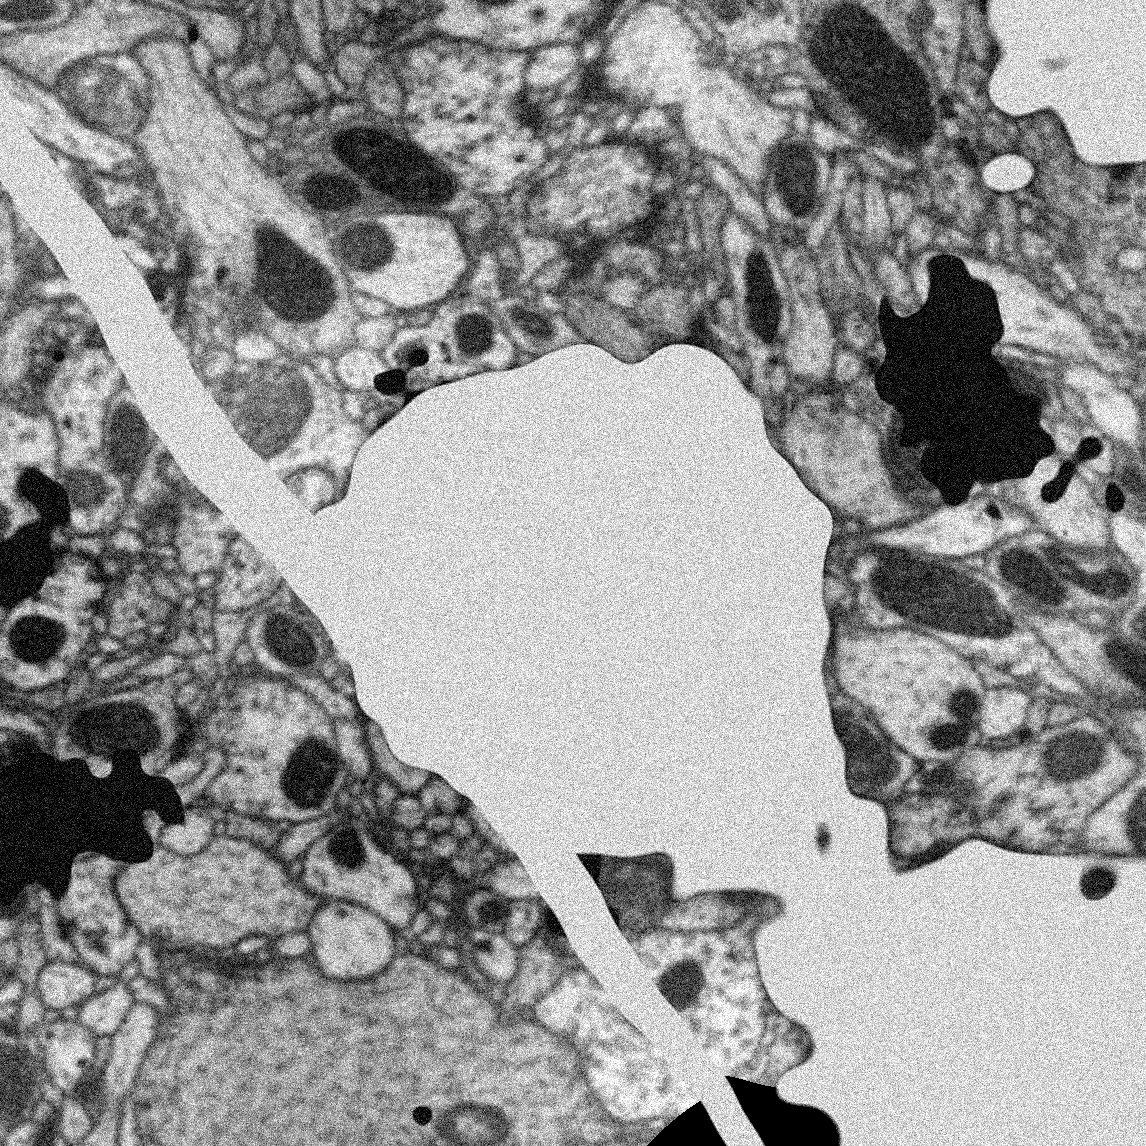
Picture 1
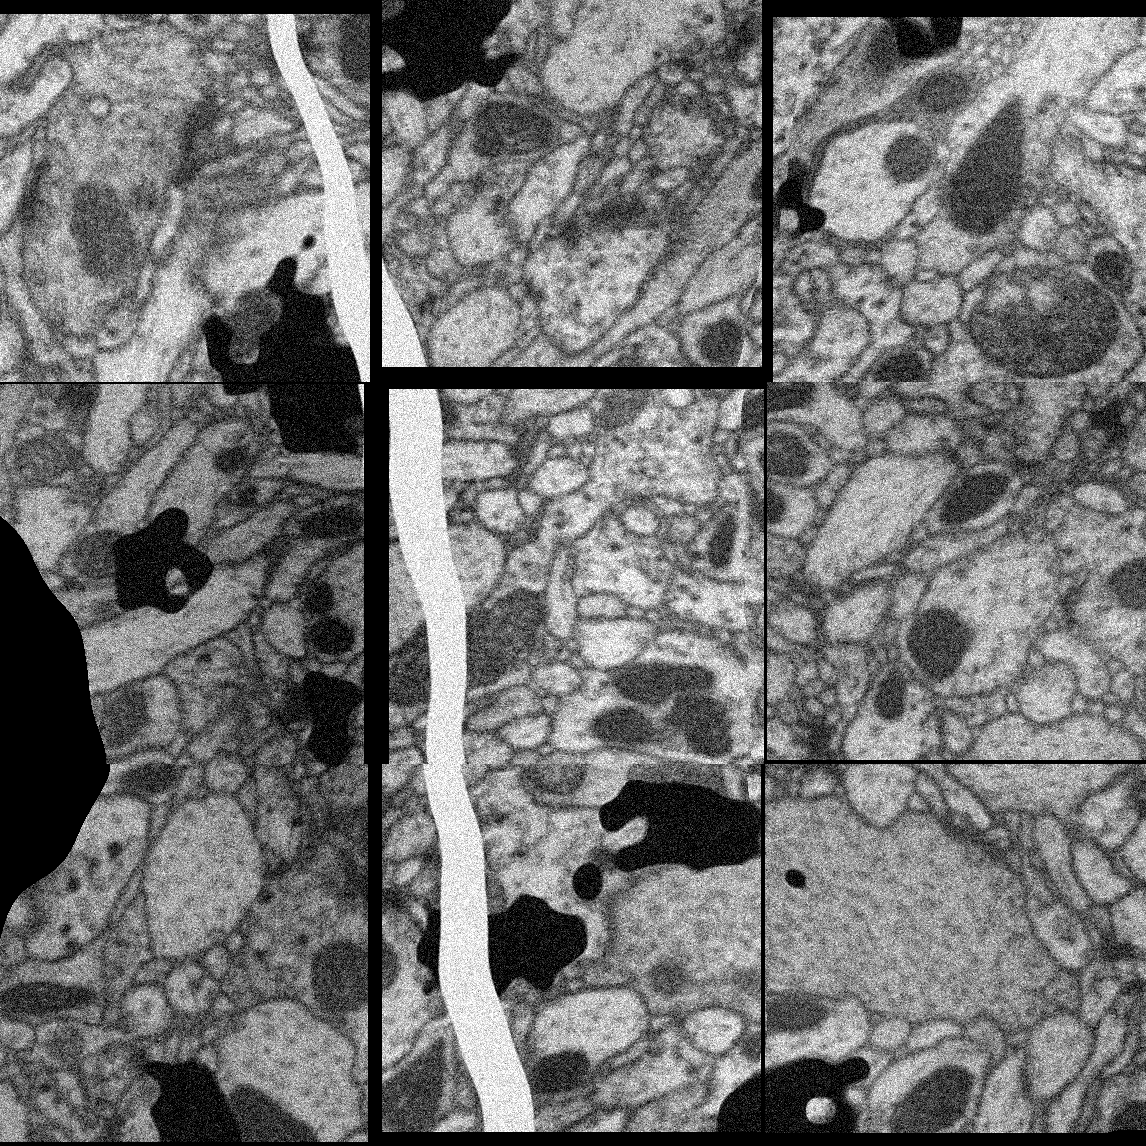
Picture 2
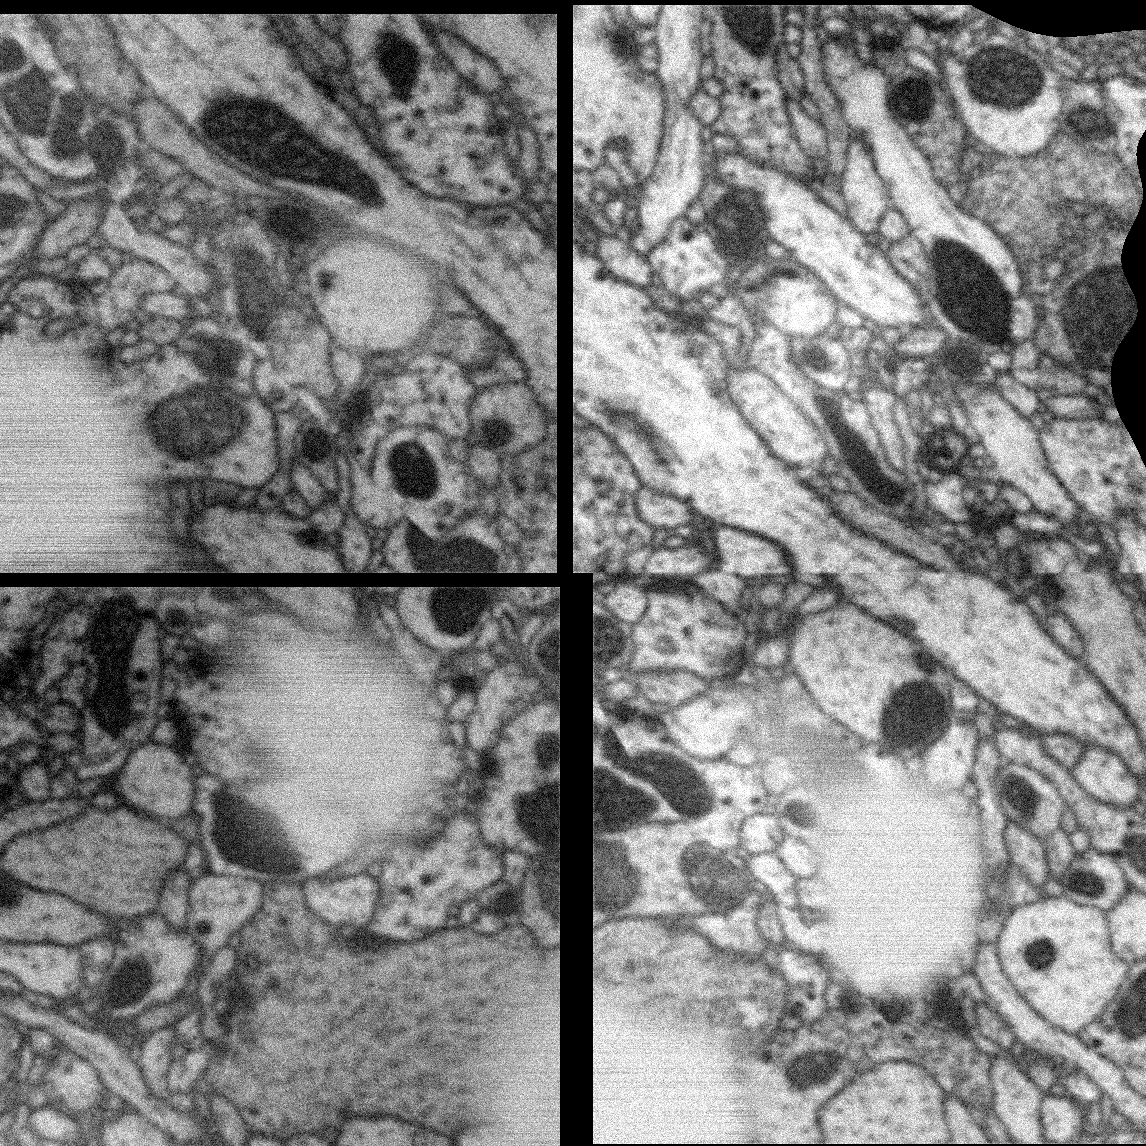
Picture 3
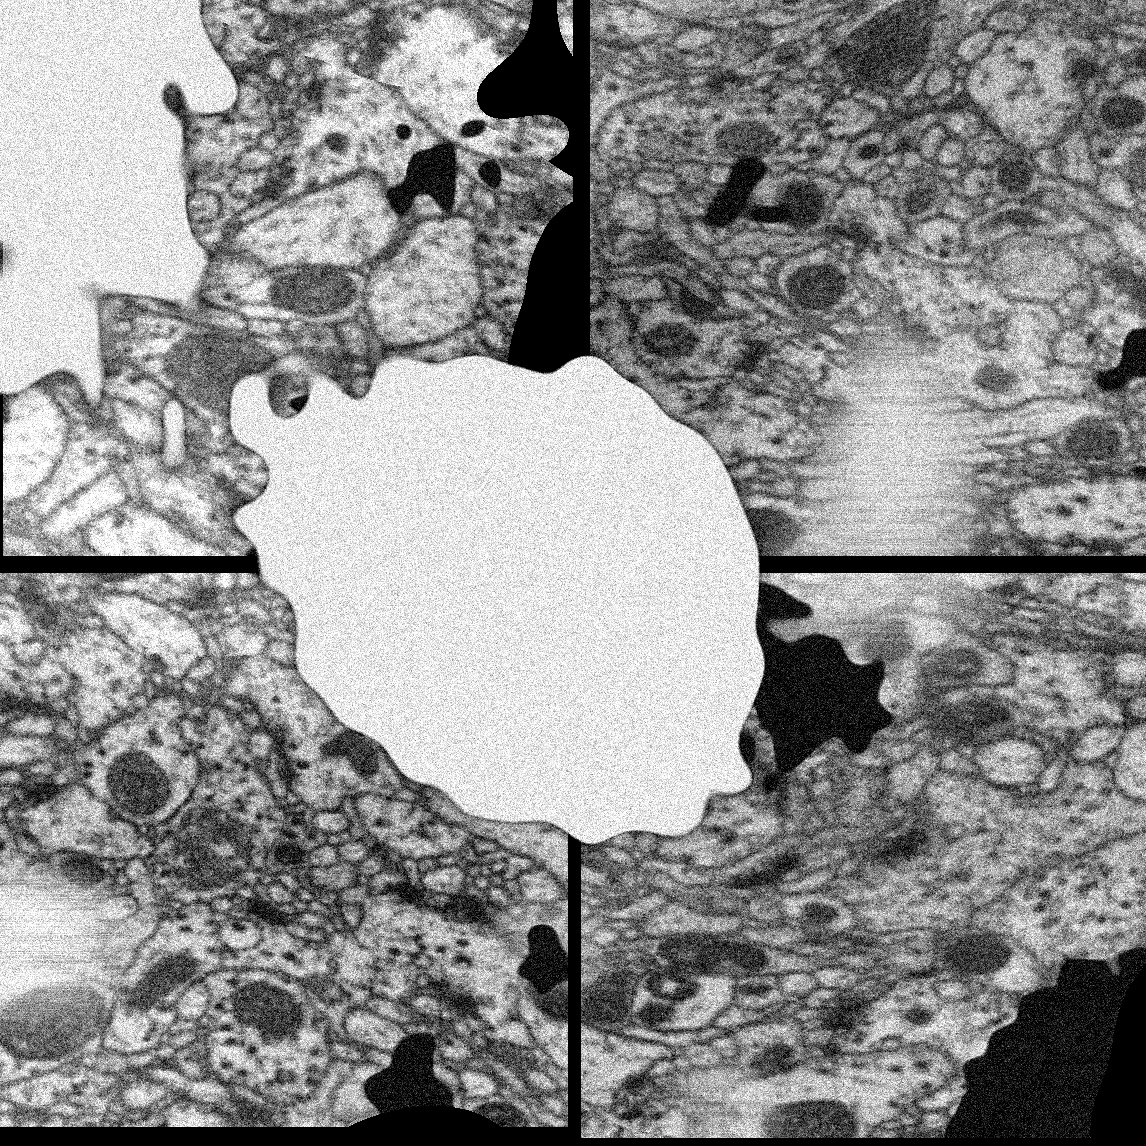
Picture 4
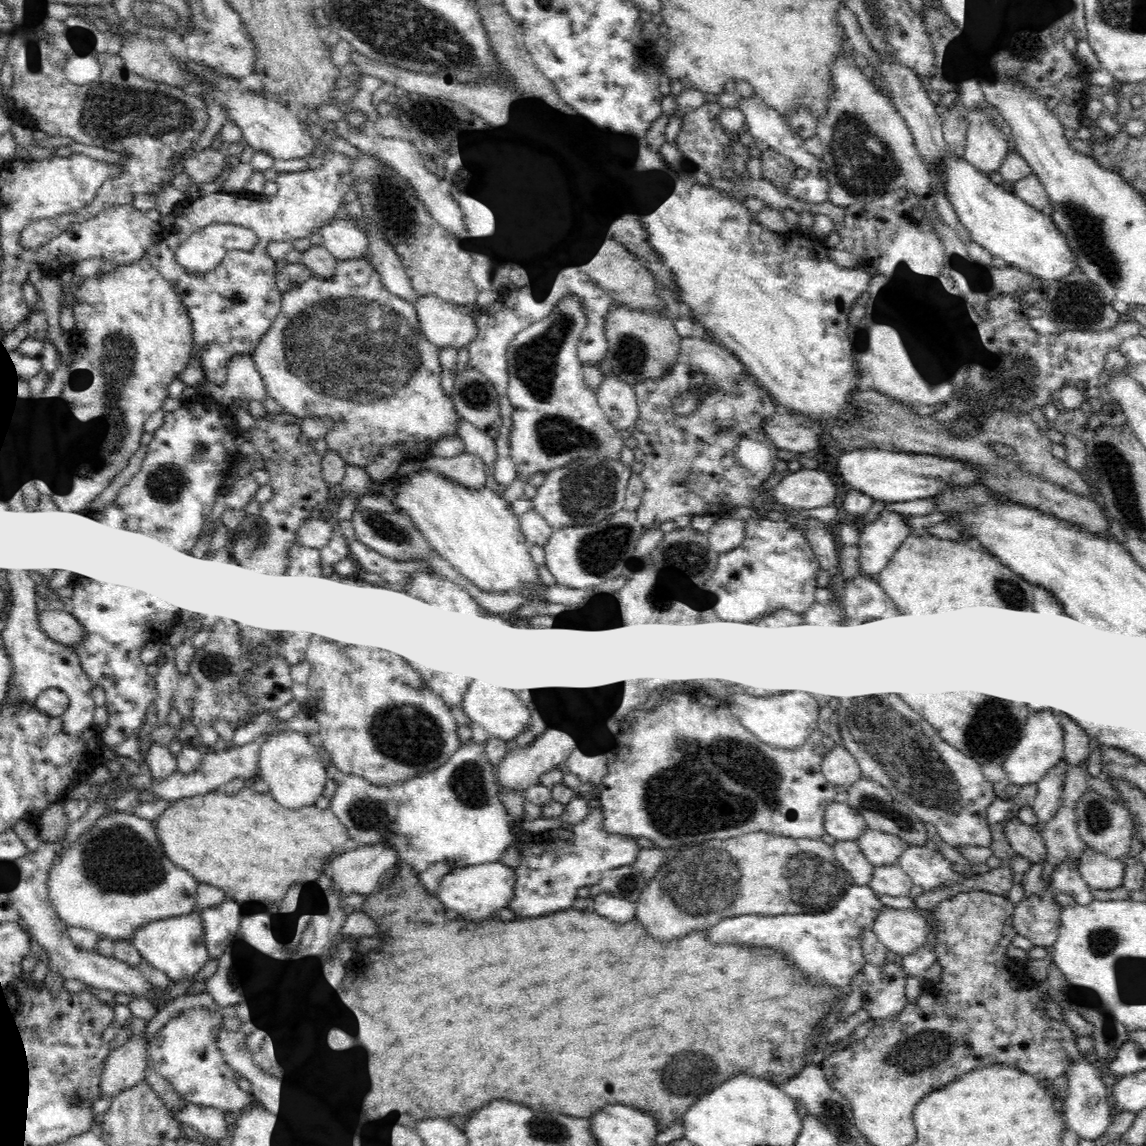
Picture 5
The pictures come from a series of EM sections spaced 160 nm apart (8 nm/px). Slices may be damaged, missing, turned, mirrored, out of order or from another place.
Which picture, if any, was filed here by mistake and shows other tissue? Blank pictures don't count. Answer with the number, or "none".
4

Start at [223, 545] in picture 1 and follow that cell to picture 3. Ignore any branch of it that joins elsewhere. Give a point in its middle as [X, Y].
[164, 422]

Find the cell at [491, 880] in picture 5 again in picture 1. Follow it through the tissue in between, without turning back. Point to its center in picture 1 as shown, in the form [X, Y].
[347, 943]

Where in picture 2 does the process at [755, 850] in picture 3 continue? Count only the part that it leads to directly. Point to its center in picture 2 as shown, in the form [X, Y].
[524, 734]

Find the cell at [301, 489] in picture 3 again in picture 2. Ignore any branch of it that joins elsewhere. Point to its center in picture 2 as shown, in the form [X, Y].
[885, 414]

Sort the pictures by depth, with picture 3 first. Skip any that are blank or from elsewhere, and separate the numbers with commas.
3, 5, 2, 1

